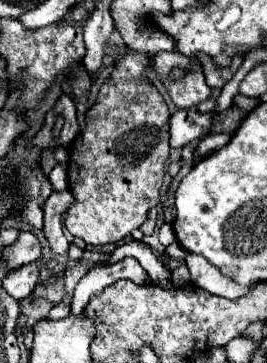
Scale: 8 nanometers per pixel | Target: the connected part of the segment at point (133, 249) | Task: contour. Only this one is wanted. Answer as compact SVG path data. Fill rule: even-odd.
M137 240L125 242L125 244L121 244L121 246L117 246L117 248L113 250L108 263L116 263L121 260L121 258L125 258L125 256L137 258L139 264L145 268L145 272L149 274L149 278L151 278L155 284L159 284L159 286L163 286L163 288L171 288L171 286L173 286L173 284L171 284L171 274L169 274L169 270L163 268L163 264L159 262L159 258L155 256L155 252L153 252L147 244L137 242Z

